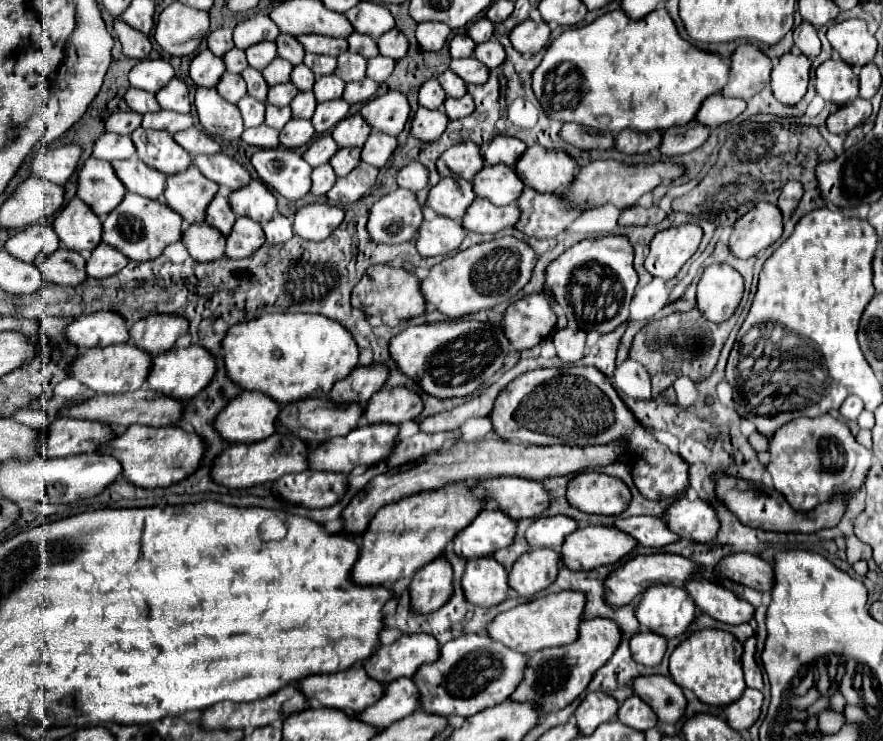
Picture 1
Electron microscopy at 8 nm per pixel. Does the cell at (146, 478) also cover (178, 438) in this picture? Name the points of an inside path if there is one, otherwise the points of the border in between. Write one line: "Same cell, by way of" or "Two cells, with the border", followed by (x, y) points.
Same cell, by way of (143, 476)

